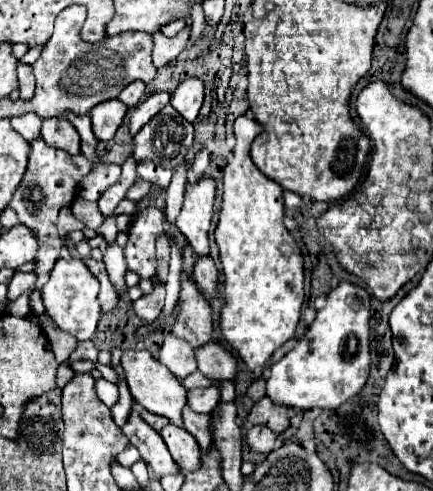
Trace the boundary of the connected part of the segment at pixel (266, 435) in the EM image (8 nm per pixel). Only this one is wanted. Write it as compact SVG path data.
M254 425L246 435L248 445L258 453L270 453L276 445L276 433L270 431L266 425Z

